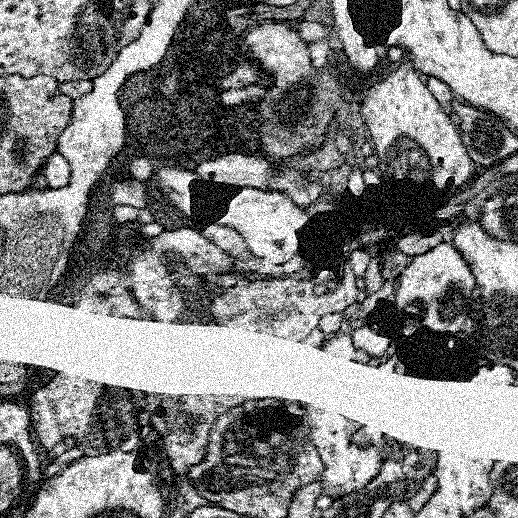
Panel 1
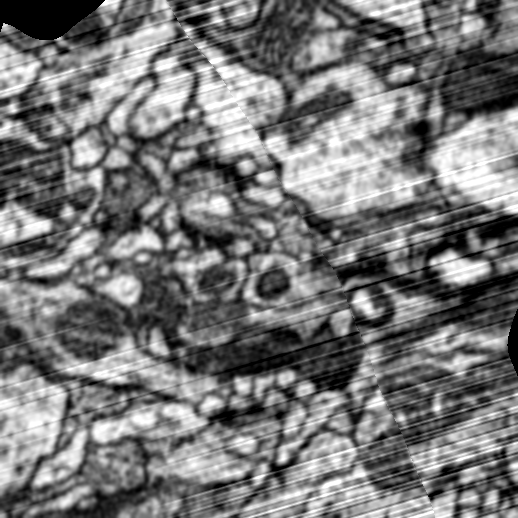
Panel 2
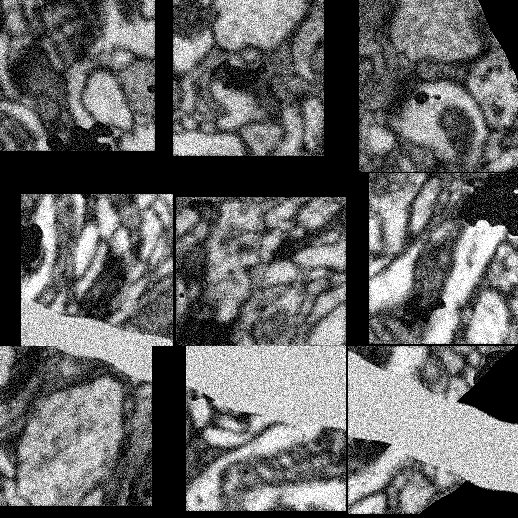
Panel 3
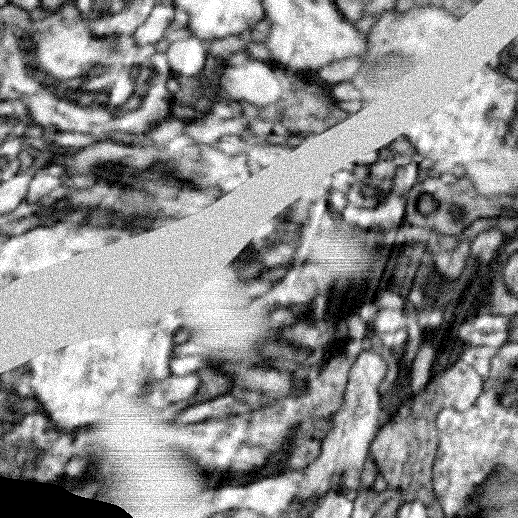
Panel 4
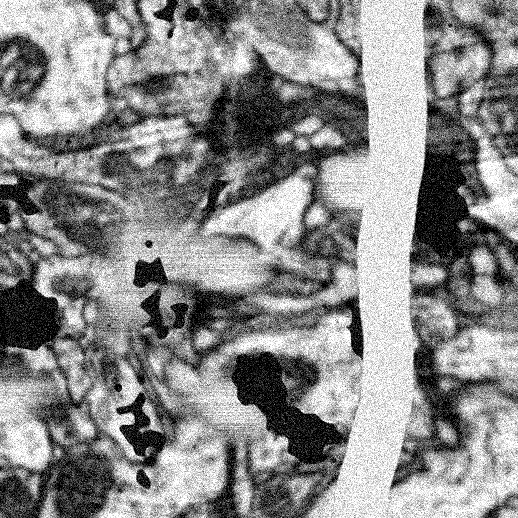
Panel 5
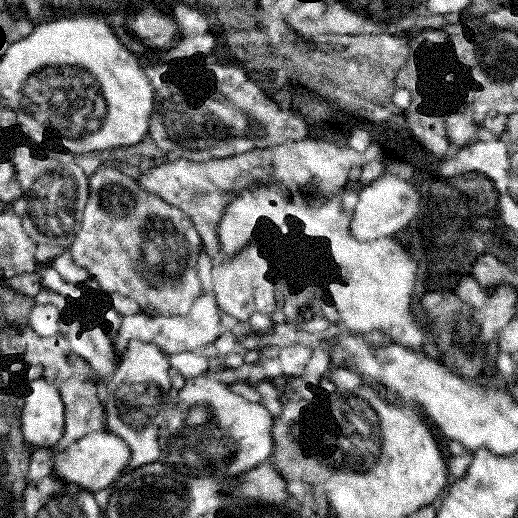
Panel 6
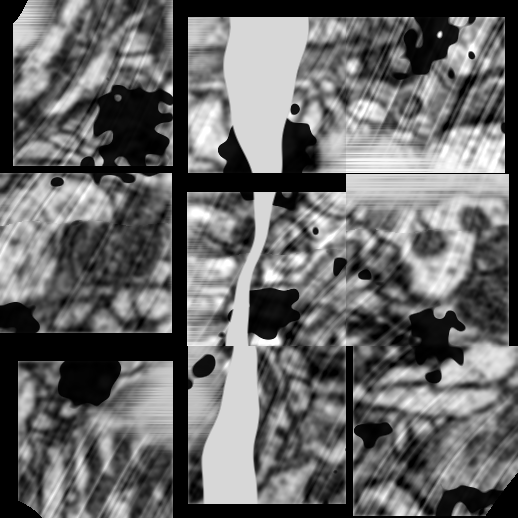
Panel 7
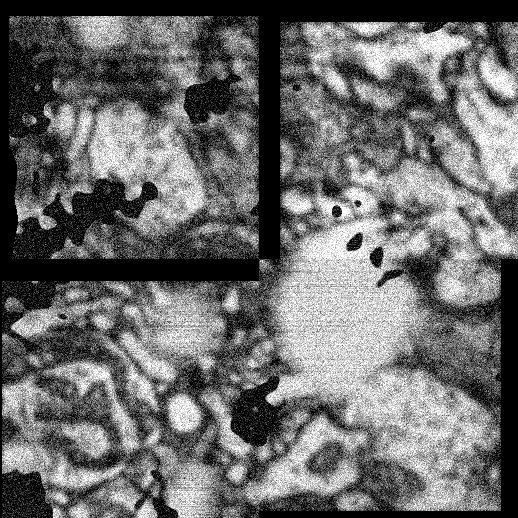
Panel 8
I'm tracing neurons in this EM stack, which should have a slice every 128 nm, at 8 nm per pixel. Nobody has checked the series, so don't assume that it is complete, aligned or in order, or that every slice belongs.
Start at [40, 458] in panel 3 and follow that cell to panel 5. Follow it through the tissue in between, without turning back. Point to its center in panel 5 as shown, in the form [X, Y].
[68, 91]

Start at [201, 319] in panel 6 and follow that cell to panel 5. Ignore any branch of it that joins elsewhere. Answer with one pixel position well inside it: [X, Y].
[83, 291]

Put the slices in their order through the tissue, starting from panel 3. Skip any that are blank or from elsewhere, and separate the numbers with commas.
3, 7, 8, 2, 4, 5, 1, 6

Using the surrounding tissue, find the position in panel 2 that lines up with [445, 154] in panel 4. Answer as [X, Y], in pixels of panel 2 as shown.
[319, 182]

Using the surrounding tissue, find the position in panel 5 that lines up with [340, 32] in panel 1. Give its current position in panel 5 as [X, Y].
[441, 329]

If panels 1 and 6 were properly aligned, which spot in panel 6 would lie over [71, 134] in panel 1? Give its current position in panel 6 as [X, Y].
[451, 124]

